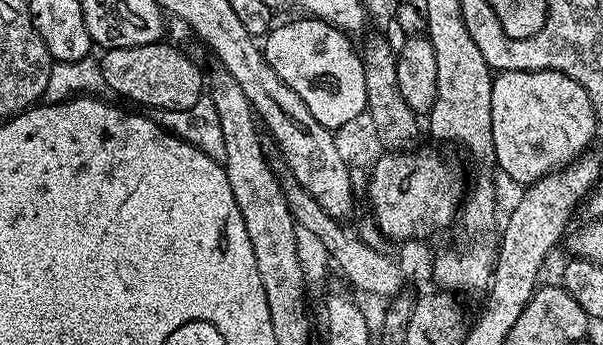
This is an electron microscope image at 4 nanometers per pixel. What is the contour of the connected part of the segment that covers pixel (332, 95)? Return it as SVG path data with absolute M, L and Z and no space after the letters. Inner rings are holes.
M303 17L275 25L263 41L263 56L280 80L300 95L316 122L335 130L367 109L362 56L341 29L318 18Z

